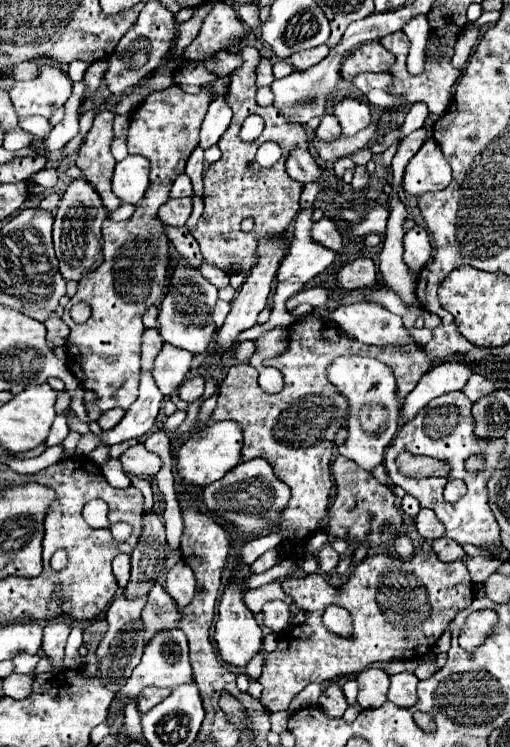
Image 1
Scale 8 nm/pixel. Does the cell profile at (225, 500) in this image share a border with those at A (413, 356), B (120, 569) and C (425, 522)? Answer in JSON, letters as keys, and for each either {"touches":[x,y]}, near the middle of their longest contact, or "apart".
{"A":{"touches":[278,478]},"B":"apart","C":"apart"}

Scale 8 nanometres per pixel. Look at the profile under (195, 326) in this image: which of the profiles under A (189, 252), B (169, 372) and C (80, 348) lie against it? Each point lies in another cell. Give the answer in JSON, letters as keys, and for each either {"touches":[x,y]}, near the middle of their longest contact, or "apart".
{"A":{"touches":[189,264]},"B":{"touches":[178,347]},"C":{"touches":[168,283]}}

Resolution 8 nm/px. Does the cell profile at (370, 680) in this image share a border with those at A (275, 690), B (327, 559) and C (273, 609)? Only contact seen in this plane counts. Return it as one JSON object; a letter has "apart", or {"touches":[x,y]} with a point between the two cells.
{"A":{"touches":[367,668]},"B":"apart","C":"apart"}

